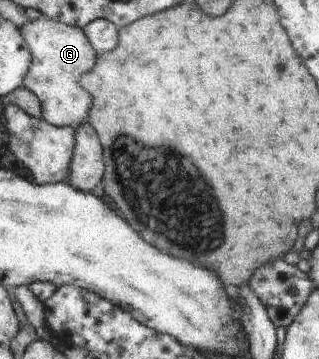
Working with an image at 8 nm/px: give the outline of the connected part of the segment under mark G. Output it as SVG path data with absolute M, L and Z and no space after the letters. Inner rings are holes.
M44 16L26 21L21 27L26 44L30 44L29 51L34 52L34 64L30 63L25 87L38 97L44 120L57 127L71 126L76 130L86 120L93 102L92 94L79 83L82 74L97 64L93 44L83 29Z

